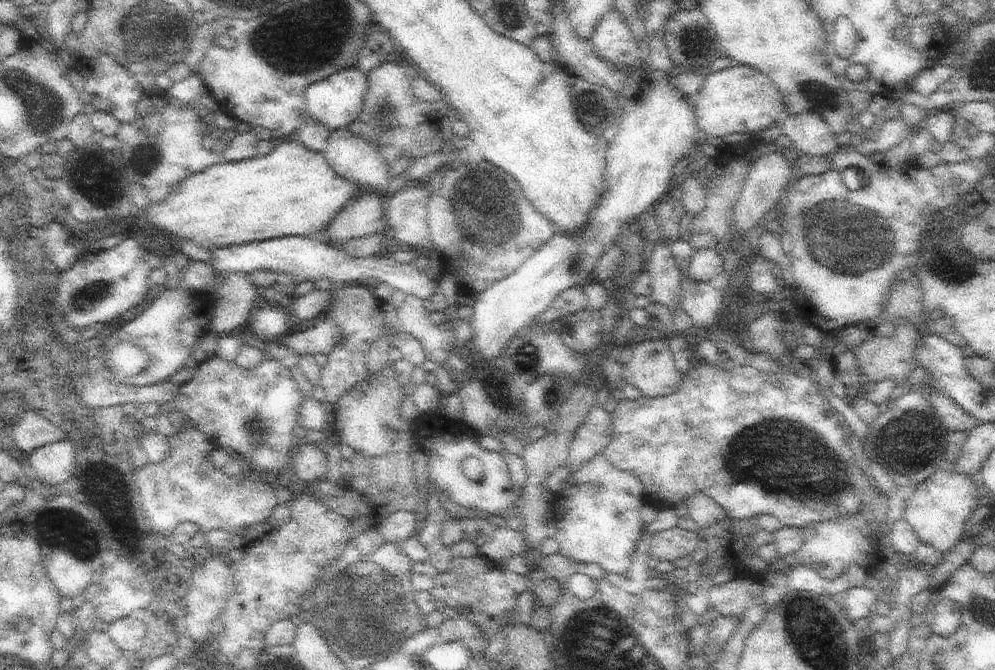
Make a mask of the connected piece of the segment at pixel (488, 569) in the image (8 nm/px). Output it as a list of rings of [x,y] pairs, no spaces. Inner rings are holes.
[[[481,552],[469,557],[453,556],[450,564],[448,571],[437,574],[432,596],[436,602],[442,602],[450,608],[468,608],[462,616],[477,624],[490,641],[506,623],[508,611],[518,609],[518,593],[506,582],[504,568]]]

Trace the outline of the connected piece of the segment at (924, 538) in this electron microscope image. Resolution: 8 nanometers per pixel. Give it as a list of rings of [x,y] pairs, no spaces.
[[[955,464],[943,465],[934,476],[915,488],[912,496],[905,502],[903,518],[910,523],[922,543],[948,554],[968,533],[966,522],[979,506],[977,488],[970,476],[956,470]]]

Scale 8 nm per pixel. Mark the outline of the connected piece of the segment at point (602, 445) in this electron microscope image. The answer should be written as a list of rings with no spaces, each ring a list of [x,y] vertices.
[[[596,405],[576,429],[566,467],[574,472],[588,464],[595,456],[602,455],[613,435],[613,416],[602,406]]]

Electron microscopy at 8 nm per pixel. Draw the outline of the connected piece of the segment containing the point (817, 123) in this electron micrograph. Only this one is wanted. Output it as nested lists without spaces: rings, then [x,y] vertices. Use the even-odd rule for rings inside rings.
[[[806,111],[790,116],[781,124],[783,134],[792,140],[794,148],[806,155],[821,157],[834,155],[838,135],[819,112]]]

